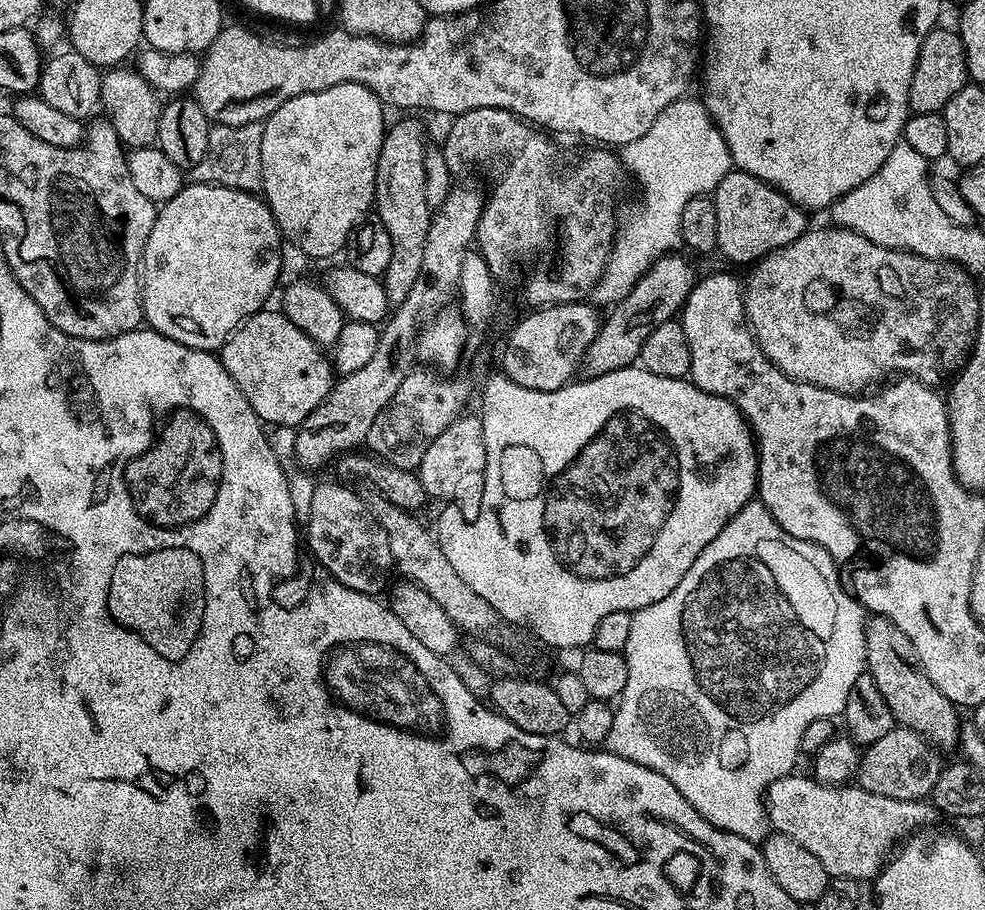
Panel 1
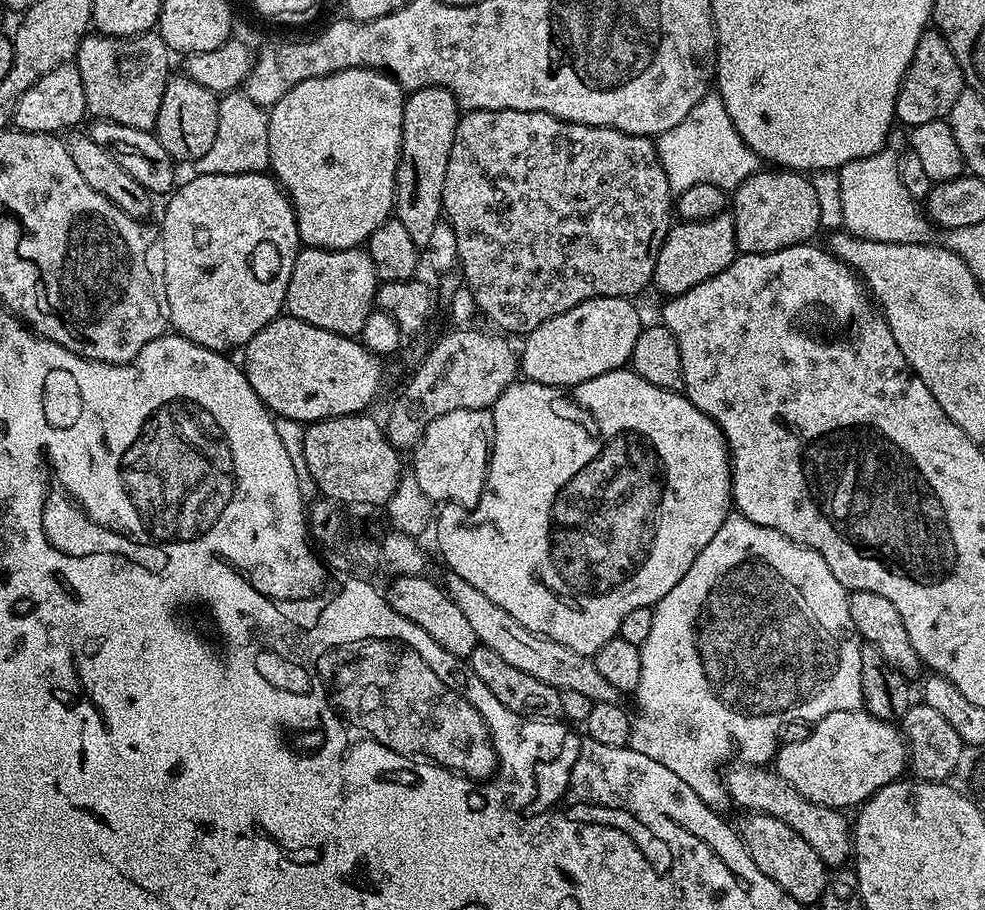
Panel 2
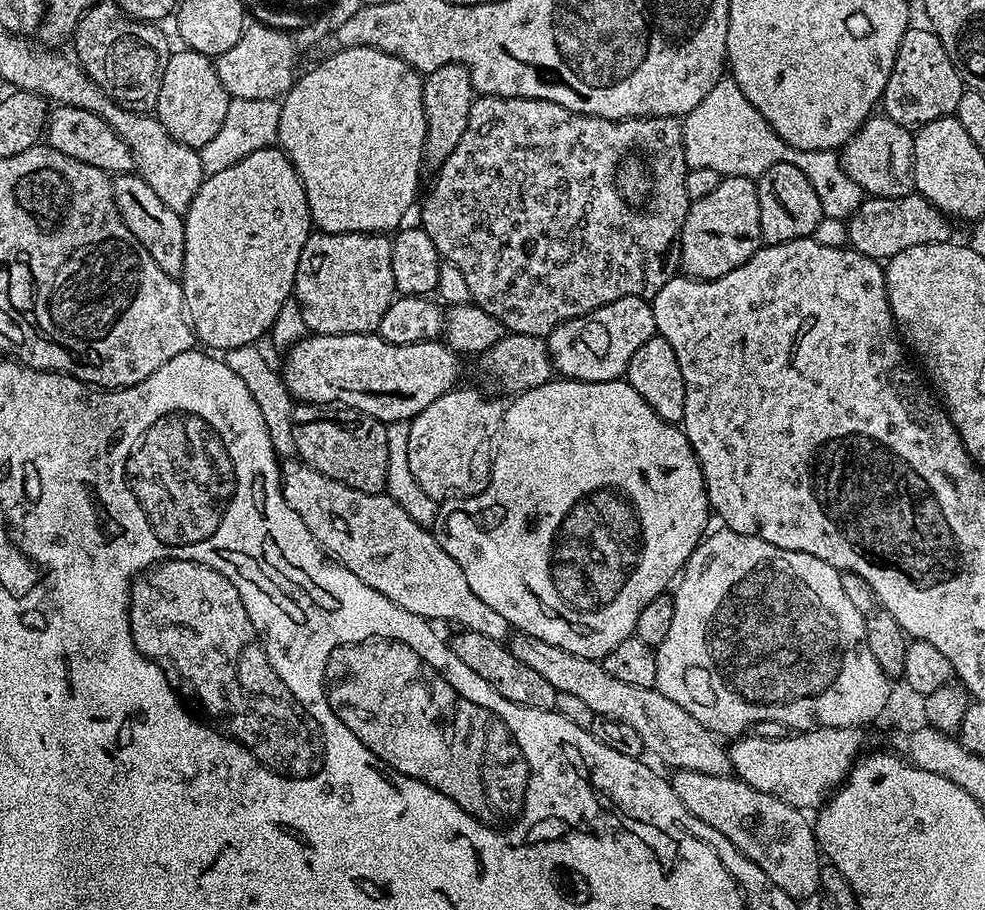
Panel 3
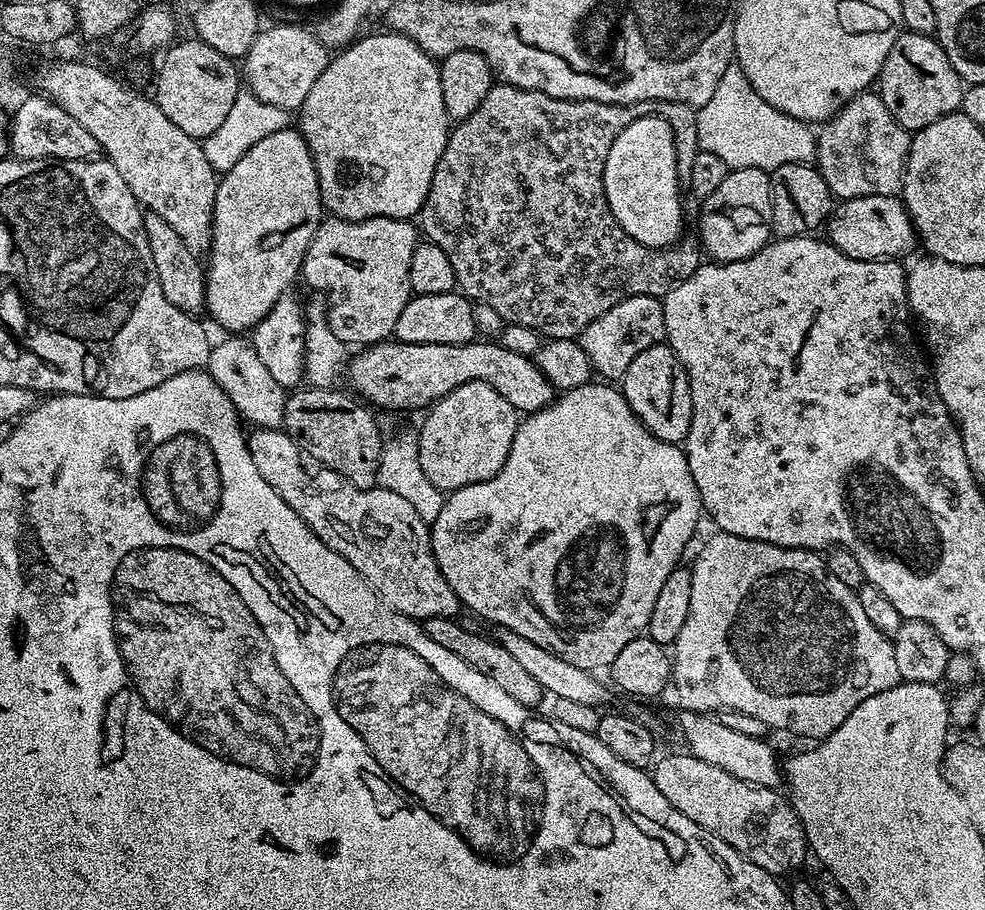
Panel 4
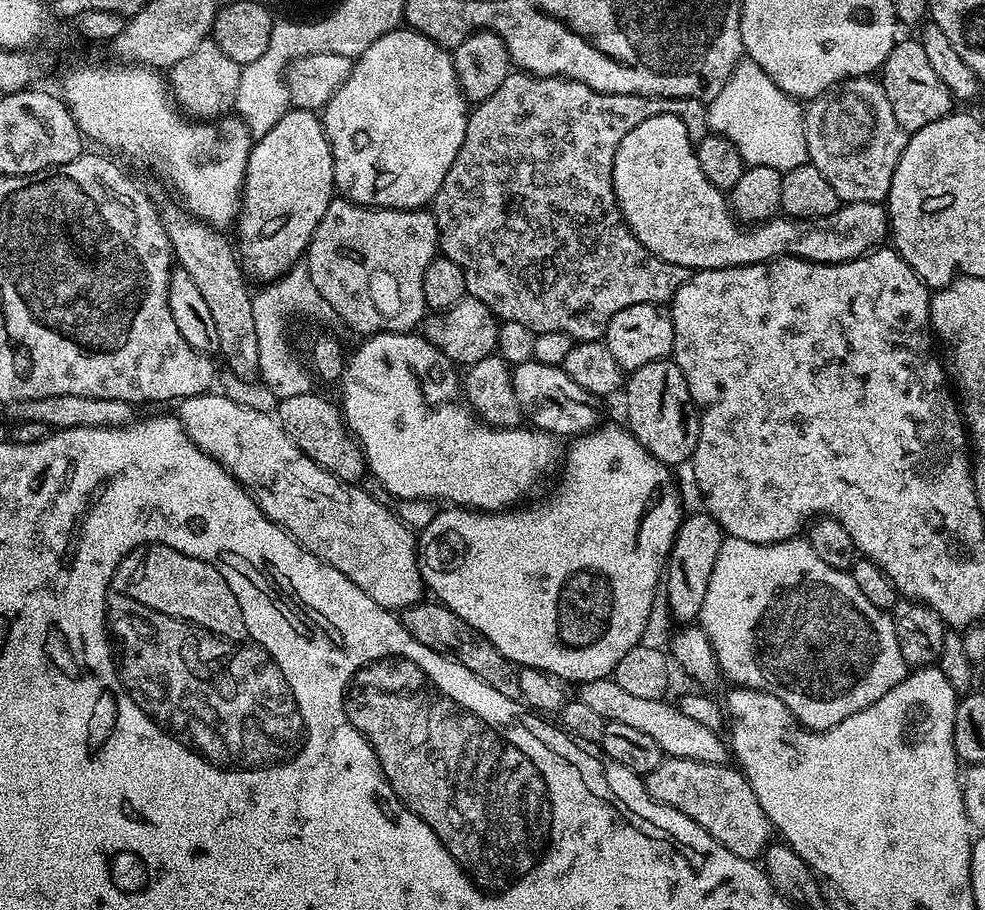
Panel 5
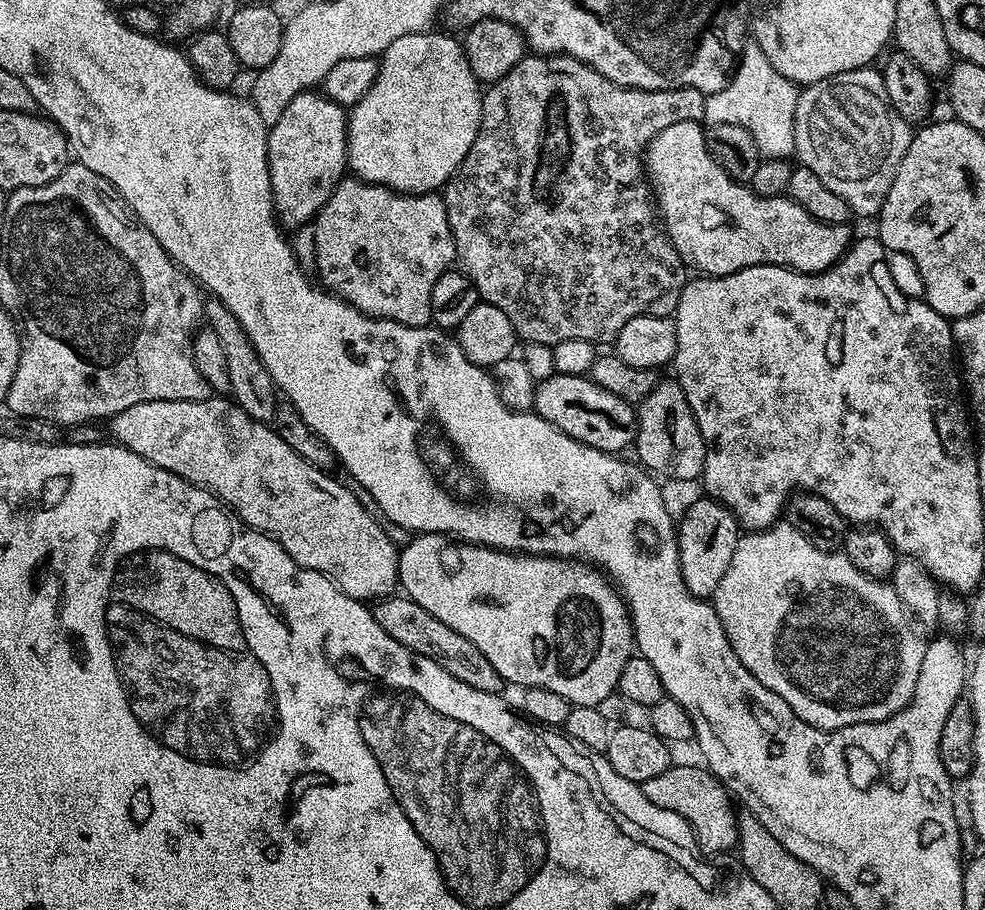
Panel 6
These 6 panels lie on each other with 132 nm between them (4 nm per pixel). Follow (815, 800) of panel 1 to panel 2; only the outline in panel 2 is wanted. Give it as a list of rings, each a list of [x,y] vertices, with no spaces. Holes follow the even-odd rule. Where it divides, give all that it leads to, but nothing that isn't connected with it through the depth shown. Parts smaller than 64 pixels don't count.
[[[736,766],[729,776],[726,776],[726,787],[728,795],[734,804],[740,808],[748,808],[749,813],[764,812],[770,818],[778,818],[778,822],[786,822],[806,842],[810,842],[810,850],[822,858],[822,862],[829,866],[844,866],[849,863],[854,852],[854,832],[850,827],[843,811],[835,808],[827,808],[821,804],[811,804],[811,802],[794,786],[790,786],[788,780],[783,780],[780,773],[769,770],[764,766]]]

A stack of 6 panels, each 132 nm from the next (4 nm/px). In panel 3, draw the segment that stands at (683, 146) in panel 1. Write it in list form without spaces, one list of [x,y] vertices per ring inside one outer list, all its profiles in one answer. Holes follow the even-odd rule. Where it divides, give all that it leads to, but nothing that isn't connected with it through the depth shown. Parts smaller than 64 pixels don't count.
[[[725,78],[683,117],[682,142],[684,157],[689,168],[709,168],[726,176],[751,176],[758,178],[770,166],[783,164],[785,158],[800,156],[802,150],[790,146],[758,114],[758,110],[742,94],[742,90],[730,78]]]

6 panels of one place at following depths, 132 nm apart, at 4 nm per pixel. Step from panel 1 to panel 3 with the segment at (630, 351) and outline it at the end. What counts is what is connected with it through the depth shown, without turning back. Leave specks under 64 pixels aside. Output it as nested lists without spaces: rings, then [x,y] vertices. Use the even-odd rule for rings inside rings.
[[[726,176],[706,198],[691,201],[680,231],[679,271],[693,280],[713,280],[742,266],[762,246],[758,190],[751,176]]]

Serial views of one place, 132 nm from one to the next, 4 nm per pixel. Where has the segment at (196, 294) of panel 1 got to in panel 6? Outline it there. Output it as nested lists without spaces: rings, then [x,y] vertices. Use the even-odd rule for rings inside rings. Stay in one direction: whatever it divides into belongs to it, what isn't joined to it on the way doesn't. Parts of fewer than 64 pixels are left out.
[[[316,90],[299,92],[268,134],[268,173],[279,223],[295,230],[309,223],[346,176],[348,118],[345,109]]]

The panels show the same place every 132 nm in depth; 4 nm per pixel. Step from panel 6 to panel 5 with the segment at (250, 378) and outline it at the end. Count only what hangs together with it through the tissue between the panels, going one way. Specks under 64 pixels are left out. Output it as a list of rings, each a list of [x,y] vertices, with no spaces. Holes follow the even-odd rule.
[[[176,212],[164,220],[175,259],[179,267],[185,268],[195,278],[198,290],[202,290],[202,298],[206,298],[206,306],[210,306],[214,326],[218,326],[218,342],[225,362],[236,371],[233,373],[237,377],[251,377],[259,366],[258,341],[251,314],[253,293],[244,285],[245,273],[233,245],[232,248],[228,245],[225,233],[199,218],[188,216]]]

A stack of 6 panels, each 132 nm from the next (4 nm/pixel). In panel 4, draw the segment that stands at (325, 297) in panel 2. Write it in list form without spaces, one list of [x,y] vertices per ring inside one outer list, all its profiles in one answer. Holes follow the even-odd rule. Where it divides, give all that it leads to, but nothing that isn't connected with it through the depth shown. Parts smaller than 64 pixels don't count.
[[[335,218],[321,219],[318,230],[314,234],[314,238],[310,242],[310,246],[304,255],[304,266],[302,269],[302,280],[309,284],[308,288],[313,292],[321,292],[328,299],[327,313],[330,330],[338,336],[342,343],[347,346],[360,344],[356,346],[371,346],[387,341],[389,337],[396,331],[396,323],[398,322],[398,314],[402,314],[402,310],[406,306],[406,302],[412,299],[414,293],[410,286],[410,254],[412,249],[418,243],[418,228],[412,220],[395,220],[394,218],[370,218],[369,220],[338,220]]]

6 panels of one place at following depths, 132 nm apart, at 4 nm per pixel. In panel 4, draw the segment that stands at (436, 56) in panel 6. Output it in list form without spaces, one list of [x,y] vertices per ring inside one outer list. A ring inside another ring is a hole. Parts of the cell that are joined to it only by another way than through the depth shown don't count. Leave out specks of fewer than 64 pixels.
[[[383,31],[377,36],[361,35],[343,50],[337,51],[340,53],[337,56],[335,53],[329,59],[326,70],[318,74],[318,82],[314,82],[310,94],[306,94],[306,102],[302,102],[298,110],[298,116],[300,116],[298,131],[304,137],[306,146],[314,158],[320,187],[320,203],[324,205],[325,213],[331,214],[338,220],[369,220],[379,216],[395,220],[412,220],[426,202],[426,194],[430,190],[430,182],[434,178],[438,158],[442,158],[442,150],[446,150],[450,121],[446,114],[446,104],[442,102],[442,78],[439,63],[433,57],[426,55],[410,38],[400,35],[399,32]]]

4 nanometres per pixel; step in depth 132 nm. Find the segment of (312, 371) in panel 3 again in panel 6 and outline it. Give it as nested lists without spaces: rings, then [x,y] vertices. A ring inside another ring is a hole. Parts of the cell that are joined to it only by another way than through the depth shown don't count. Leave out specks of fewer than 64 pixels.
[[[553,374],[539,381],[532,406],[536,415],[550,422],[550,426],[600,452],[623,453],[623,448],[627,444],[629,447],[636,439],[637,409],[618,398],[618,394],[602,390],[602,386],[595,384],[588,376]]]

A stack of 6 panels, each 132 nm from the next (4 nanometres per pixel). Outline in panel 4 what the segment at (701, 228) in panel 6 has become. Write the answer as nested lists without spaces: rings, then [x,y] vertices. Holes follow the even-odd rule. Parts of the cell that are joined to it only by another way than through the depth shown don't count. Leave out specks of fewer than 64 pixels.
[[[643,116],[630,122],[630,126],[614,138],[610,154],[606,154],[606,202],[624,233],[651,248],[667,248],[681,239],[684,204],[676,185],[676,159],[676,139],[660,116]],[[859,196],[837,203],[827,228],[828,243],[859,260],[900,260],[918,244],[912,215],[904,207],[903,199],[894,196]]]

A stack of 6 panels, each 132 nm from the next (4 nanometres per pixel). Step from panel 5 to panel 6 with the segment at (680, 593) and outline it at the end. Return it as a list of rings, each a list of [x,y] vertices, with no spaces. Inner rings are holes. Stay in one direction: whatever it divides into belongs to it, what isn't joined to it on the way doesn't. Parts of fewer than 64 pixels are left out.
[[[711,498],[703,499],[694,501],[685,510],[684,517],[679,517],[676,541],[686,590],[701,598],[711,598],[714,590],[718,590],[718,582],[722,582],[722,574],[726,574],[726,566],[730,566],[730,558],[734,558],[742,529],[736,515],[726,505]]]

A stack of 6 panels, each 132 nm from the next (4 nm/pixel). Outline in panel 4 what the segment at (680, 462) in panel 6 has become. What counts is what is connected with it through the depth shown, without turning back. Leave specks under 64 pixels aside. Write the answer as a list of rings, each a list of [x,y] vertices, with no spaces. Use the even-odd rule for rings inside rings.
[[[667,343],[655,344],[630,366],[626,366],[626,374],[622,378],[622,391],[630,410],[655,434],[662,442],[683,445],[688,437],[690,422],[692,421],[692,395],[690,382],[682,362],[676,356],[676,351],[668,347]]]

